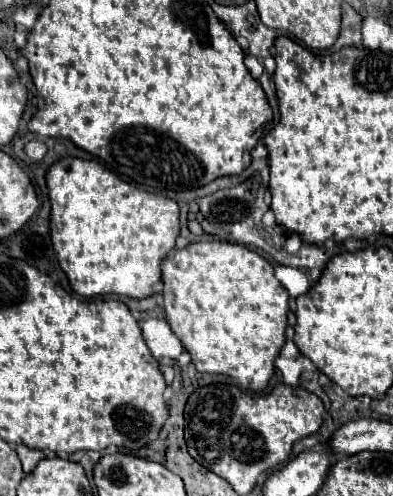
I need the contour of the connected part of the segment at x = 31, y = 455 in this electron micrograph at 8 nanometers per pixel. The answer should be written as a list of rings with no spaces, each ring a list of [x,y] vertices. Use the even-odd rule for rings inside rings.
[[[17,445],[15,451],[17,451],[17,455],[19,455],[21,463],[23,463],[23,471],[25,471],[25,473],[31,473],[31,471],[37,467],[37,463],[39,463],[41,459],[45,459],[43,451],[29,449],[29,447],[25,447],[25,445]]]

